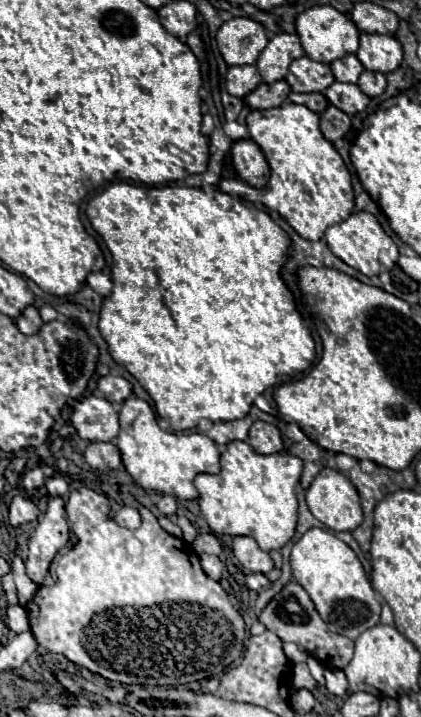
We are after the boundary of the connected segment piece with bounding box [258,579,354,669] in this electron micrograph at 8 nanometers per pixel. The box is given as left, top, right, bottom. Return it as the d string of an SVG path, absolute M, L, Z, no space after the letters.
M294 579L268 603L268 607L260 613L258 619L260 619L260 623L266 625L268 631L274 631L282 641L294 641L294 643L302 645L326 669L344 669L354 655L354 641L350 641L344 635L328 631L328 627L324 625L322 617L318 615L318 611L314 607L312 599Z

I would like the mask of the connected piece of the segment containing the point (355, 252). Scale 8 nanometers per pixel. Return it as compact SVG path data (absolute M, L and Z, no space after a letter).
M354 211L342 223L336 223L336 225L328 227L326 235L328 235L326 243L332 249L332 253L336 257L340 257L344 263L348 263L350 267L354 267L360 273L364 273L366 277L390 271L396 265L396 261L398 261L398 247L396 247L396 243L386 235L386 231L378 223L378 219L372 213L368 213L368 211Z

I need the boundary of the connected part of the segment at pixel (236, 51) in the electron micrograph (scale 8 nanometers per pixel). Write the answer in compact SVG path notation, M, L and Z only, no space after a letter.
M234 17L218 29L216 43L228 65L246 65L256 63L268 45L268 33L260 23L248 17Z

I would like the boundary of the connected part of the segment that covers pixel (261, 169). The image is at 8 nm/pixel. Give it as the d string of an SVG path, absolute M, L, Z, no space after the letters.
M238 139L232 145L232 163L240 179L252 187L264 187L270 177L268 161L252 139Z

